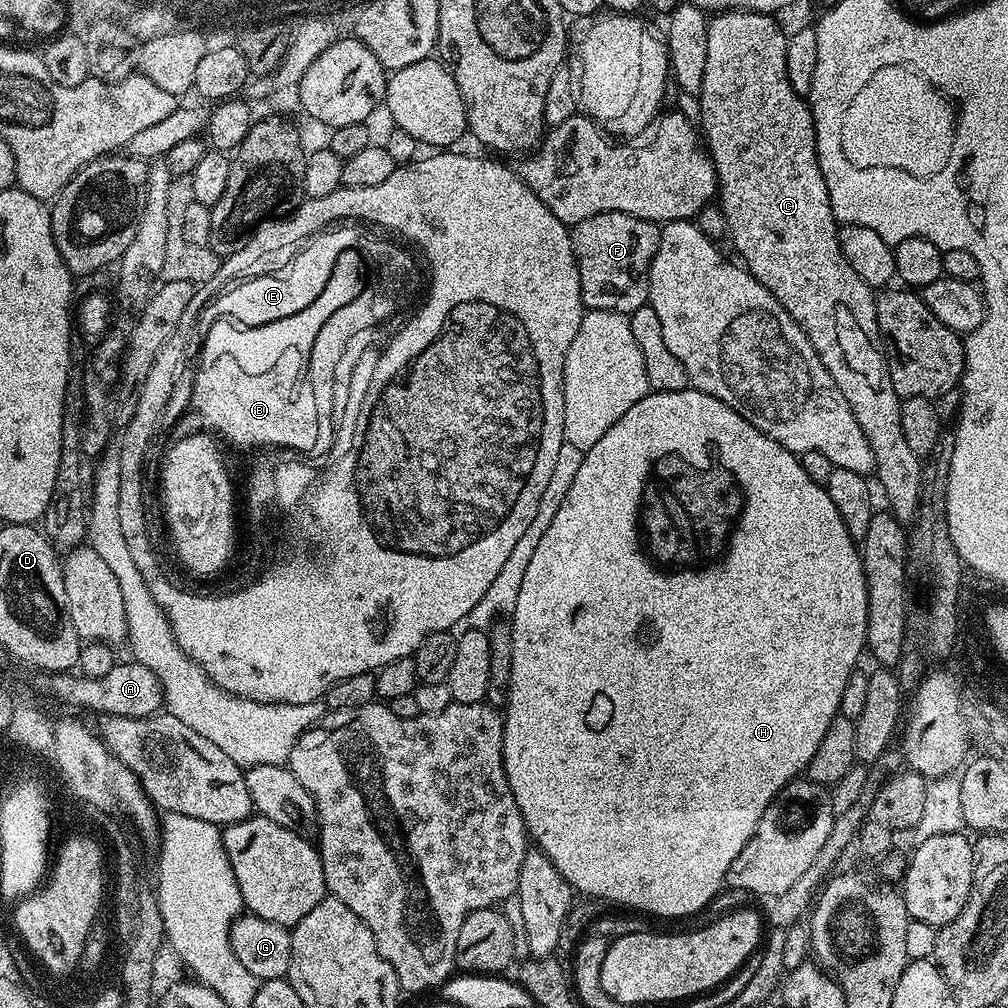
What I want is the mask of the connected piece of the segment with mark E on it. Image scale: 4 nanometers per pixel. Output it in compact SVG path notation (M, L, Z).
M340 226L335 230L325 230L309 236L291 249L292 260L285 259L276 264L274 270L269 273L246 278L229 287L219 301L219 311L228 312L230 318L234 318L238 324L258 324L276 318L291 320L300 312L307 312L312 304L316 304L321 296L324 296L328 284L332 283L340 257L344 256L345 252L363 252L362 236L352 228L355 227Z

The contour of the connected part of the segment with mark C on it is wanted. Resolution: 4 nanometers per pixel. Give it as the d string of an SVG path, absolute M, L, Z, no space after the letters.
M729 10L727 12L715 13L708 21L708 33L706 34L706 74L702 76L702 86L698 93L700 99L700 120L699 127L702 129L703 139L706 141L706 151L712 158L712 165L716 168L716 183L718 185L718 204L724 211L724 220L728 223L728 228L732 231L732 244L736 247L736 252L741 256L748 269L748 273L774 298L778 298L781 306L791 314L806 330L814 350L822 358L822 366L830 370L830 378L842 390L842 398L850 402L850 410L854 410L854 418L858 418L858 426L862 426L862 434L866 434L866 442L870 442L870 450L874 450L874 462L876 471L874 480L880 483L880 488L884 491L884 496L888 499L887 507L893 516L901 522L909 522L920 512L920 495L924 492L924 468L921 457L916 456L910 450L909 443L906 442L905 435L902 434L902 414L900 405L902 398L894 390L894 382L890 382L890 370L888 369L888 359L884 353L884 342L880 338L880 327L876 317L876 296L874 289L858 274L854 274L854 266L846 262L842 254L840 245L840 234L838 231L838 217L832 213L830 206L830 194L826 190L826 178L822 178L822 166L818 166L818 154L816 153L816 123L812 117L812 112L808 109L807 99L803 95L795 92L794 86L790 84L787 77L786 52L789 33L780 29L780 24L775 15L766 12L749 12L747 10Z

